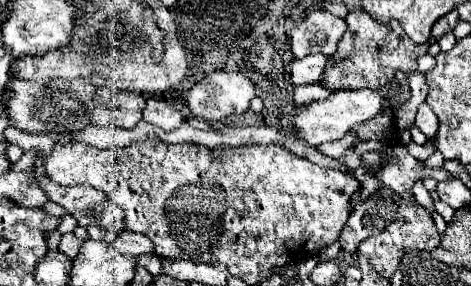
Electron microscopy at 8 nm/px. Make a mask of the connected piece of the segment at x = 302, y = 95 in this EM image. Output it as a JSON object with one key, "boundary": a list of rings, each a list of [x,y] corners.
{"boundary":[[[315,83],[315,85],[303,85],[303,87],[295,87],[293,91],[293,103],[295,105],[303,105],[303,103],[309,103],[309,101],[317,101],[317,99],[325,99],[331,91],[323,89],[321,83]]]}

